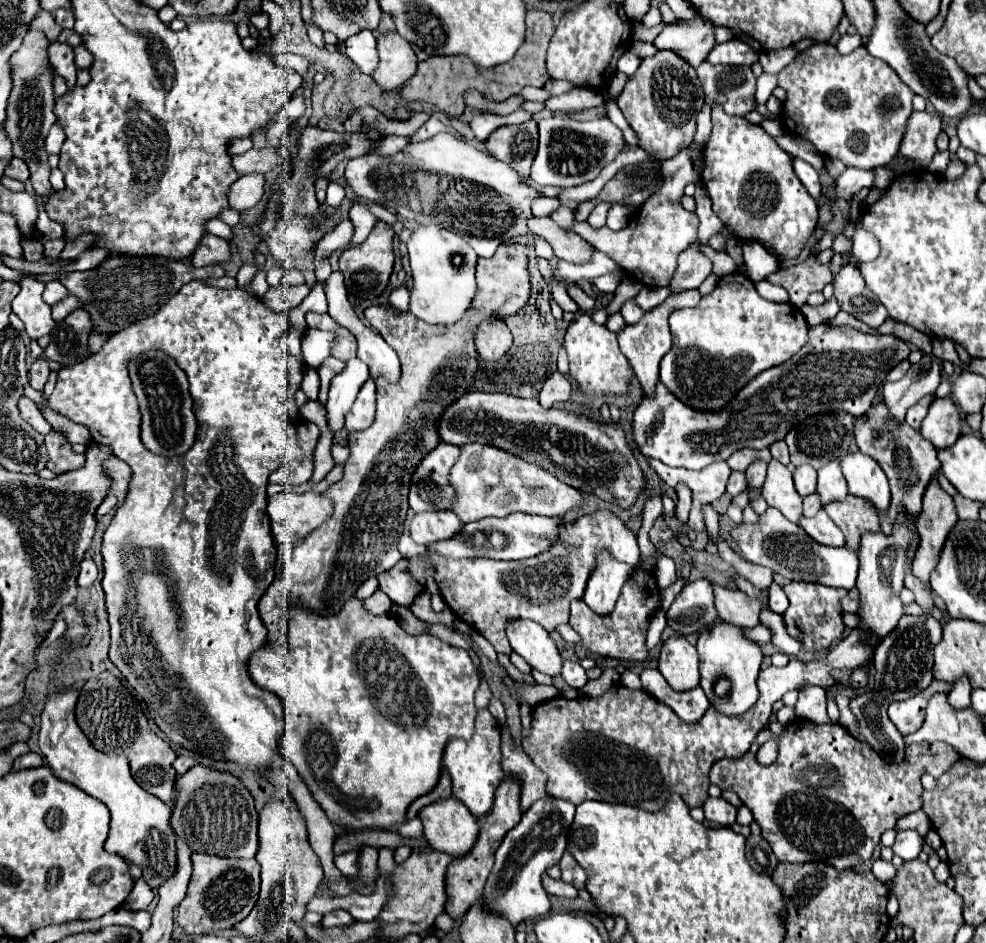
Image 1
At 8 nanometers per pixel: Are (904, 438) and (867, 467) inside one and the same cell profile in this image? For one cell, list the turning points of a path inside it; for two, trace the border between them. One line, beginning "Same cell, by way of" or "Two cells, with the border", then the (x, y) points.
Two cells, with the border (859, 451), (875, 458), (888, 477), (891, 502), (887, 510)

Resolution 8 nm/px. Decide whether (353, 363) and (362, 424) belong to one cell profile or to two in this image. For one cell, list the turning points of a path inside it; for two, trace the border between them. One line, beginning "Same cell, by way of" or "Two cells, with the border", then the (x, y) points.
Two cells, with the border (345, 428), (346, 414), (348, 414), (353, 403), (356, 401), (358, 392), (364, 385), (364, 382), (371, 379)

